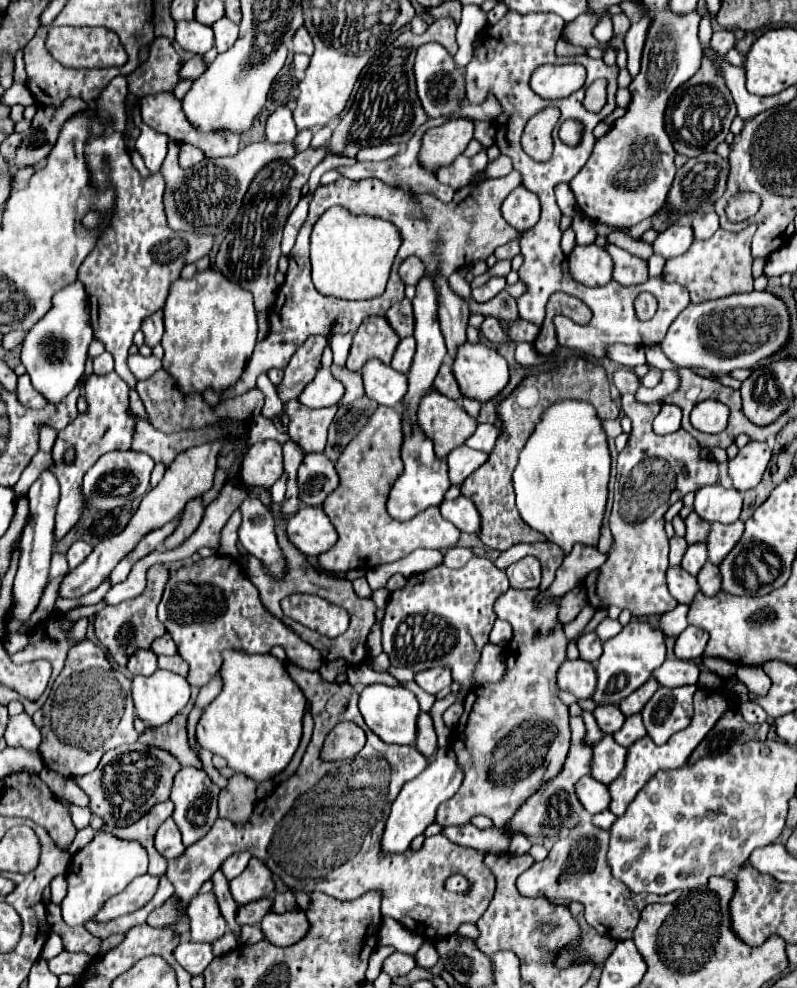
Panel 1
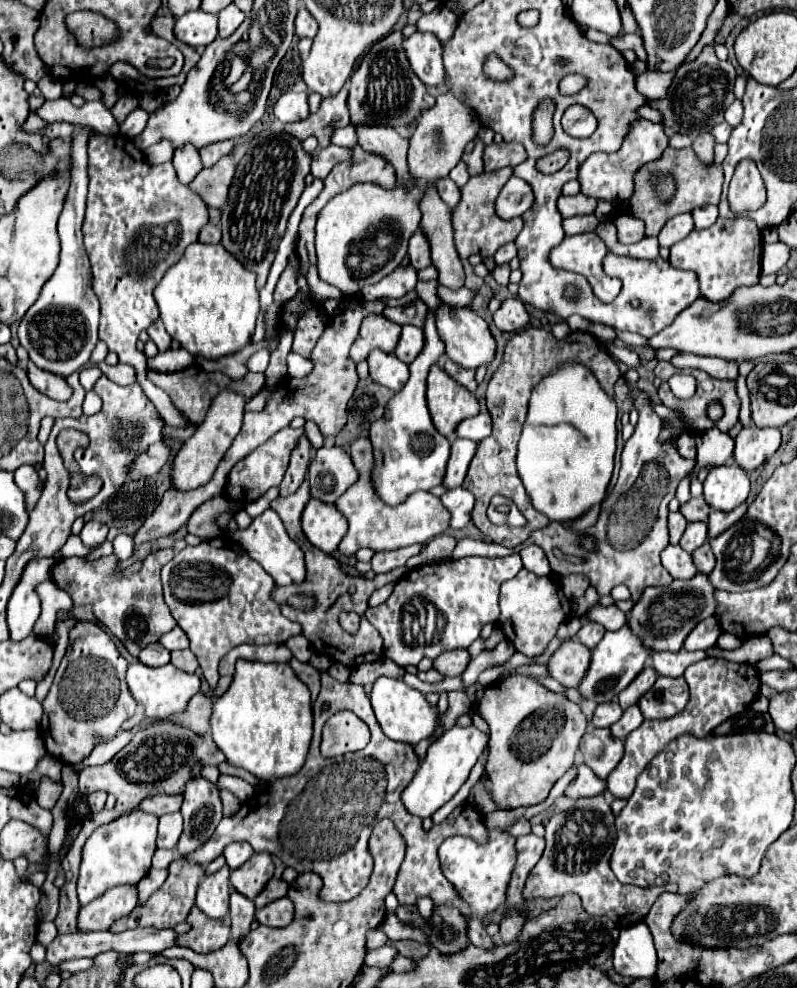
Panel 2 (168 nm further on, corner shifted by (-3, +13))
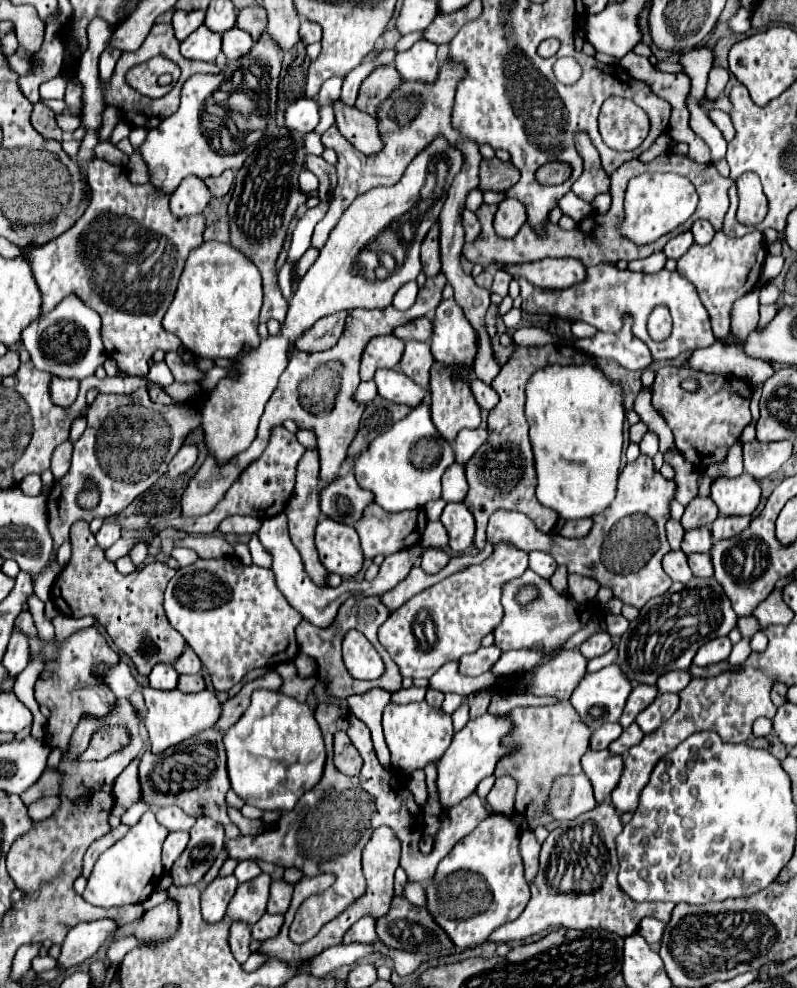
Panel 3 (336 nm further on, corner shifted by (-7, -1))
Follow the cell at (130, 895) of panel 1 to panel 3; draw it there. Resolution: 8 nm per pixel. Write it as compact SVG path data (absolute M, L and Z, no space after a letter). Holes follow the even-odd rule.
M97 919L73 927L67 933L59 955L61 971L67 971L69 967L75 967L77 963L93 957L115 929L117 923L113 923L113 919Z

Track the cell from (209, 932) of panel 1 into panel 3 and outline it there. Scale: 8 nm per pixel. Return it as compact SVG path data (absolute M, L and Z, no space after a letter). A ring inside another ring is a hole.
M233 875L217 877L203 889L201 911L203 911L203 919L207 923L217 923L225 917L227 905L231 901L235 889L237 889L237 879Z

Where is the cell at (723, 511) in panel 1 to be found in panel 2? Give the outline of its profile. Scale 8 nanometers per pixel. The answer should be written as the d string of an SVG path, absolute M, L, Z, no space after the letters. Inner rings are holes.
M739 465L713 467L703 481L705 501L719 511L731 511L749 495L749 475Z

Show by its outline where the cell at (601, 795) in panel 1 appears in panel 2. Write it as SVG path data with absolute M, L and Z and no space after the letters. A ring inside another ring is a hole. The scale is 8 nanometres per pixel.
M579 765L577 777L565 789L565 797L571 797L571 799L593 797L603 793L603 789L605 789L605 781L597 781L595 773L587 765Z

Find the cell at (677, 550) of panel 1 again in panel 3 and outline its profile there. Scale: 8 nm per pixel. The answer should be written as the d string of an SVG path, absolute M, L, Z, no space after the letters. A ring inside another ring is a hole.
M669 519L669 521L667 521L667 539L669 539L669 543L671 543L671 549L673 549L673 551L681 549L683 533L685 533L685 529L681 527L681 523L679 523L679 521L673 521L673 519Z

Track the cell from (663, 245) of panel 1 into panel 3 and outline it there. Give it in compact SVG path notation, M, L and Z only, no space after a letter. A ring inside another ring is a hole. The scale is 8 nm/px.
M685 231L685 233L679 233L677 237L669 239L663 253L669 257L669 259L679 259L683 253L687 253L687 249L693 245L693 235L691 231Z

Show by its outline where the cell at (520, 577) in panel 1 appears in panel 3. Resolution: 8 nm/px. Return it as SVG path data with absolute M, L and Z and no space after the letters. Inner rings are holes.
M533 551L533 553L529 553L529 569L535 571L537 575L541 575L543 579L551 579L551 575L557 569L557 563L549 553Z

